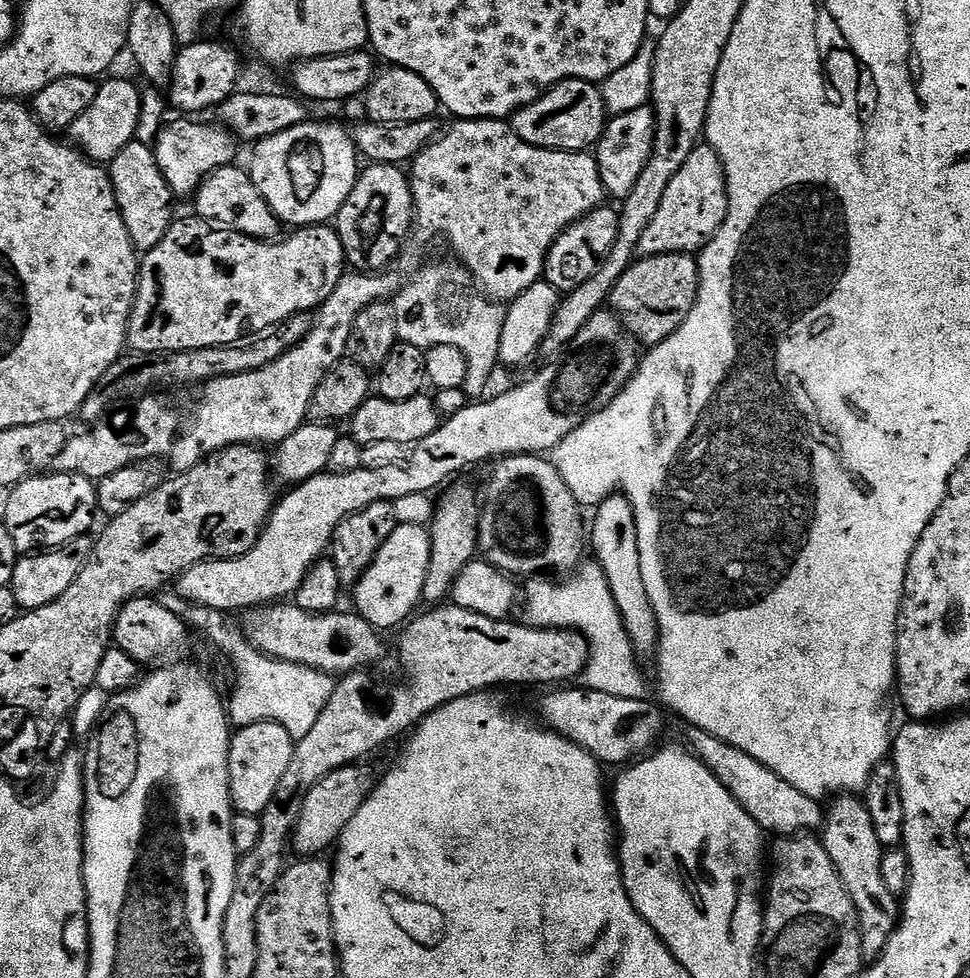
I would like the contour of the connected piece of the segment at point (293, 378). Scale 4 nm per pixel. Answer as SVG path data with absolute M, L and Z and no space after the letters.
M359 270L349 271L341 276L338 286L324 299L312 321L310 334L298 342L282 358L270 362L270 366L262 366L262 370L250 370L246 374L234 374L233 376L219 376L217 380L210 380L203 385L202 393L194 399L189 406L174 408L166 406L156 396L141 397L137 404L141 409L133 413L133 426L130 436L116 438L110 433L108 425L100 424L88 432L78 436L69 437L62 453L54 458L52 468L58 473L74 473L76 476L86 477L93 482L99 482L104 477L109 477L121 468L140 463L144 460L165 460L167 465L175 473L182 473L192 469L199 461L212 456L218 450L229 448L235 444L255 444L257 446L278 446L294 430L298 430L308 420L308 407L310 398L314 398L314 390L318 390L318 382L326 378L326 374L339 360L345 359L347 350L347 338L350 335L351 326L359 312L364 307L380 301L391 301L398 291L396 276L392 270L381 270L371 274Z

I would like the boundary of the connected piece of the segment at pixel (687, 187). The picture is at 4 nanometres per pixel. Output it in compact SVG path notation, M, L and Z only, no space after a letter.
M697 146L682 162L682 170L674 174L658 214L650 221L650 226L638 242L637 257L661 256L675 252L699 253L716 236L716 231L728 213L728 187L724 177L724 167L713 148Z

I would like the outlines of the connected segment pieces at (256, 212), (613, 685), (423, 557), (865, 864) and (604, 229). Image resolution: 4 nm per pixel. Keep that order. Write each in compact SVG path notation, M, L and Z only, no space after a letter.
M229 166L214 170L200 183L200 188L194 197L195 215L201 220L215 222L217 225L230 228L234 232L240 232L255 240L267 240L269 242L281 235L282 225L278 217L270 210L266 198L254 186L251 175L244 172L240 166Z
M581 563L575 574L559 582L552 578L532 578L527 584L528 605L524 608L523 616L527 623L533 628L568 628L573 632L580 632L588 643L588 664L582 677L583 687L635 700L645 695L644 680L636 665L636 651L632 649L622 614L618 614L618 606L614 606L614 596L610 594L606 574L599 564Z
M397 523L394 534L382 542L382 550L370 562L366 574L354 586L356 592L355 611L370 626L377 630L399 629L417 611L416 603L421 603L426 582L426 570L430 566L429 529L420 524Z
M833 795L827 801L823 813L824 823L818 839L826 854L830 854L830 862L834 862L856 907L860 919L860 949L865 957L875 958L888 945L888 939L892 936L902 911L901 901L894 894L890 894L882 879L882 858L886 850L878 842L870 810L866 810L859 795Z
M608 207L595 208L593 212L571 224L550 246L544 263L543 279L560 294L578 290L582 282L594 278L594 274L600 269L601 262L610 254L614 246L614 238L618 238L620 213L615 207Z

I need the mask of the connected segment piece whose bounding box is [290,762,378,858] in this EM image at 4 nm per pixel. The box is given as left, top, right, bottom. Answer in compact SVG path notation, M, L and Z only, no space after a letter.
M357 762L347 764L345 768L339 768L330 773L302 802L302 810L298 814L296 828L292 831L292 843L290 845L293 853L300 858L316 858L324 851L331 849L339 841L340 835L350 826L350 818L358 814L362 802L368 800L373 788L376 787L377 773L372 773L367 768L367 763Z

